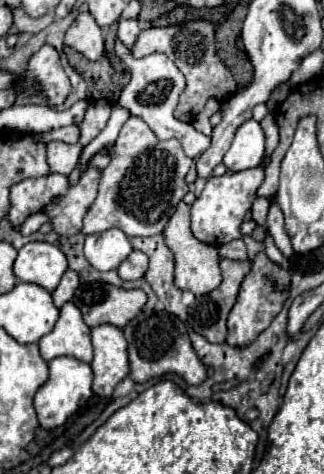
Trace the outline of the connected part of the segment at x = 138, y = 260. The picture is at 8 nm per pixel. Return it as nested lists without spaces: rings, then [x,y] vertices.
[[[133,251],[129,255],[129,259],[125,259],[125,263],[121,263],[121,267],[117,269],[119,277],[125,281],[135,281],[139,277],[145,275],[149,265],[149,257],[143,251]]]

